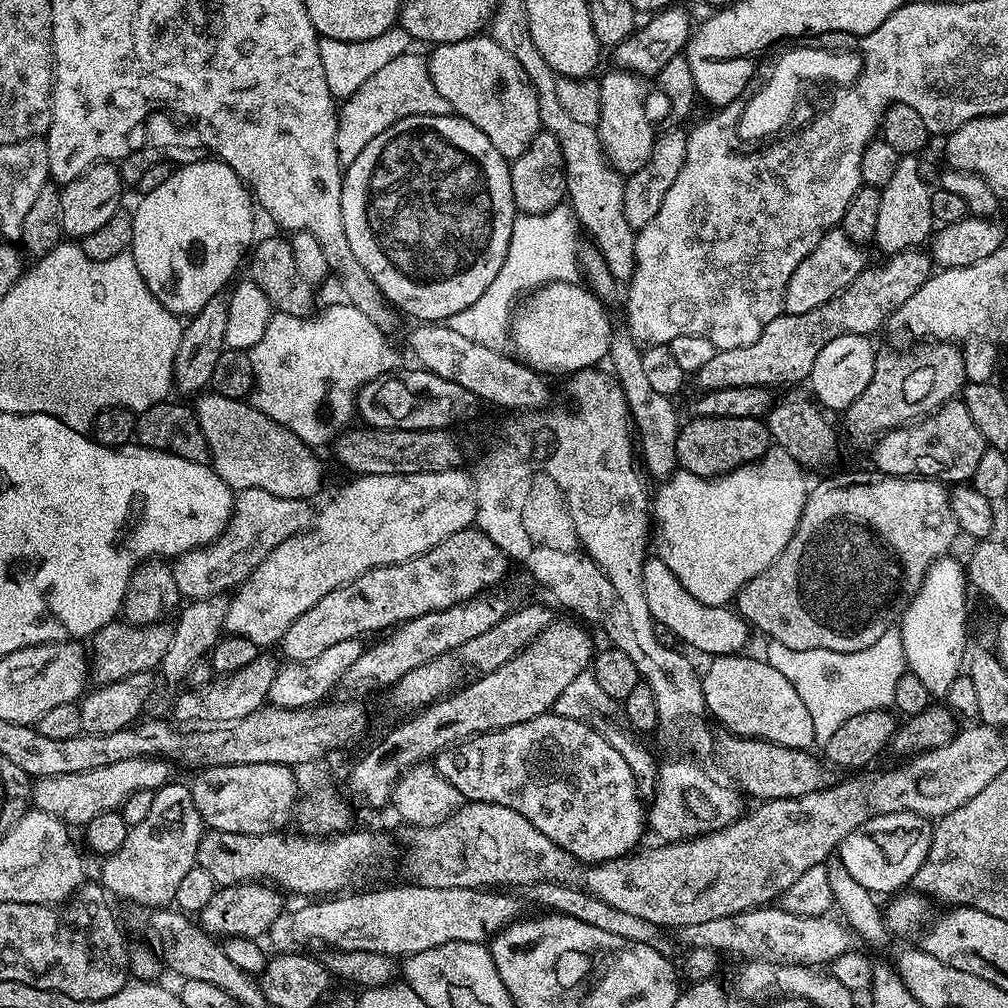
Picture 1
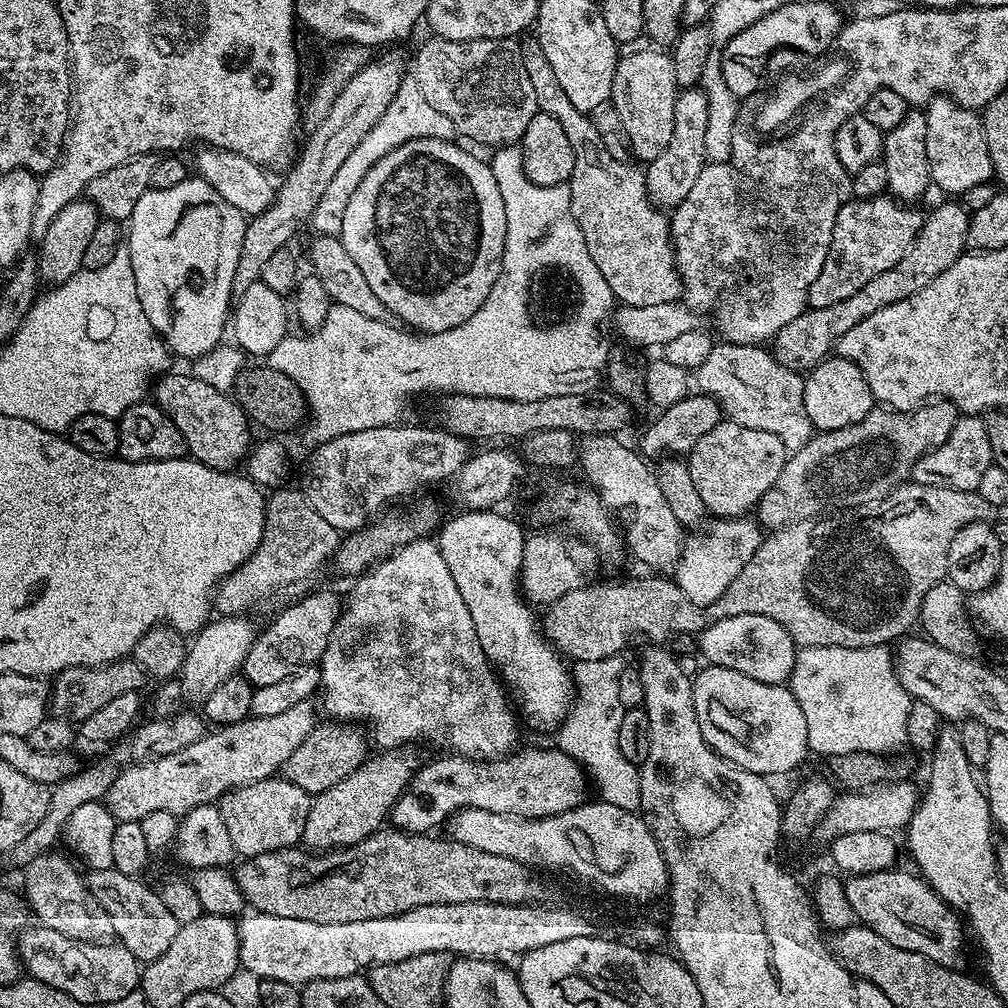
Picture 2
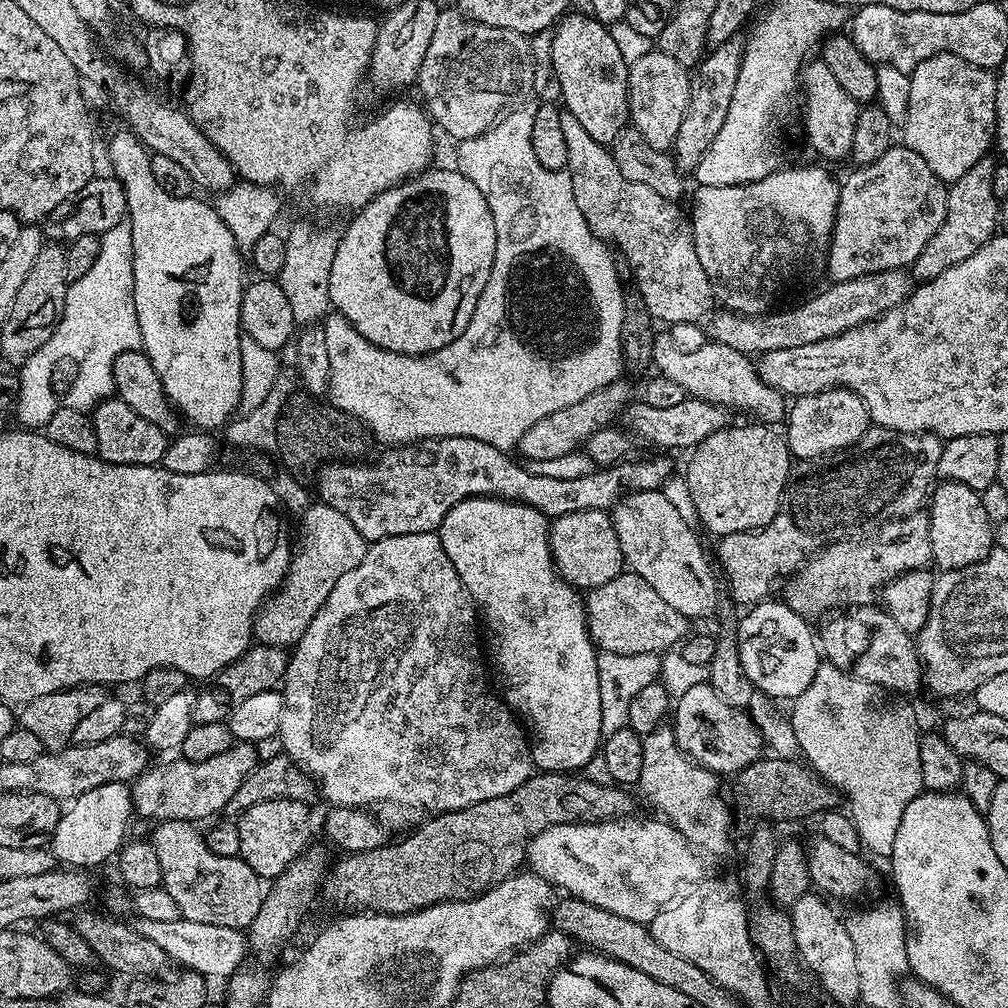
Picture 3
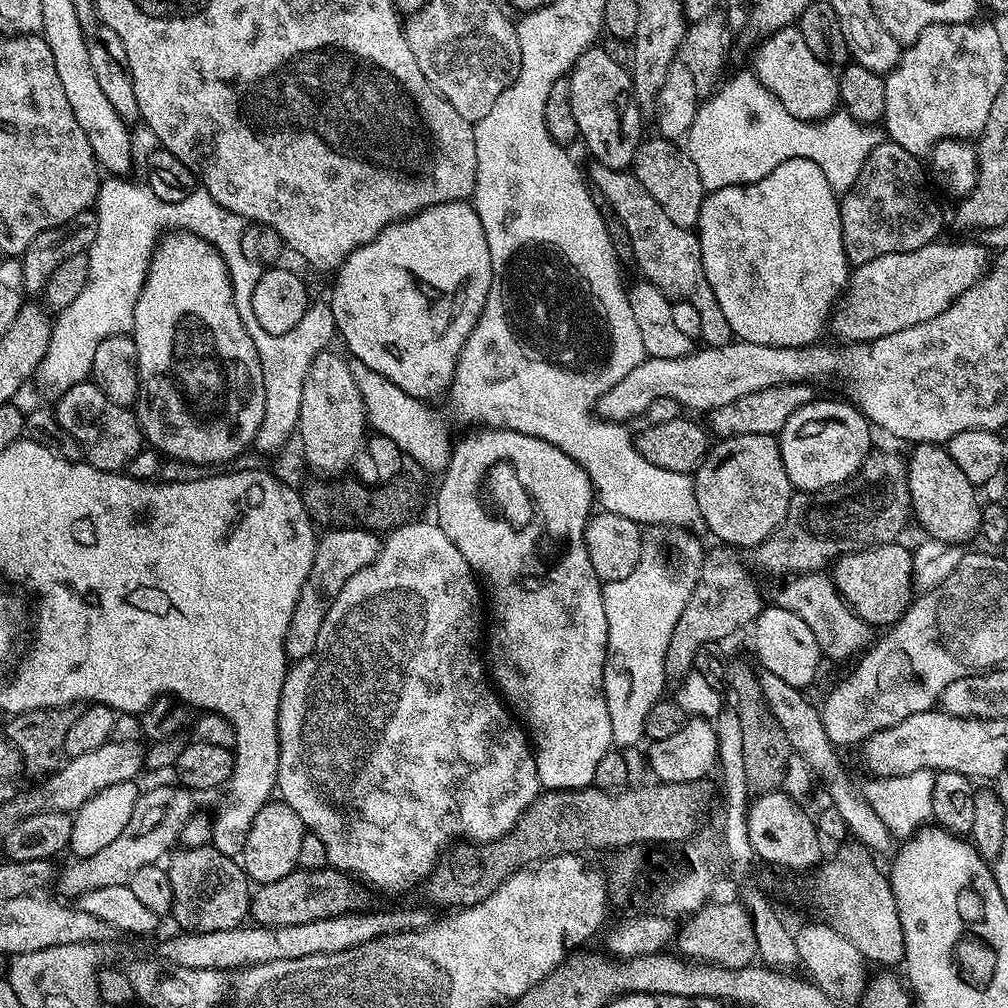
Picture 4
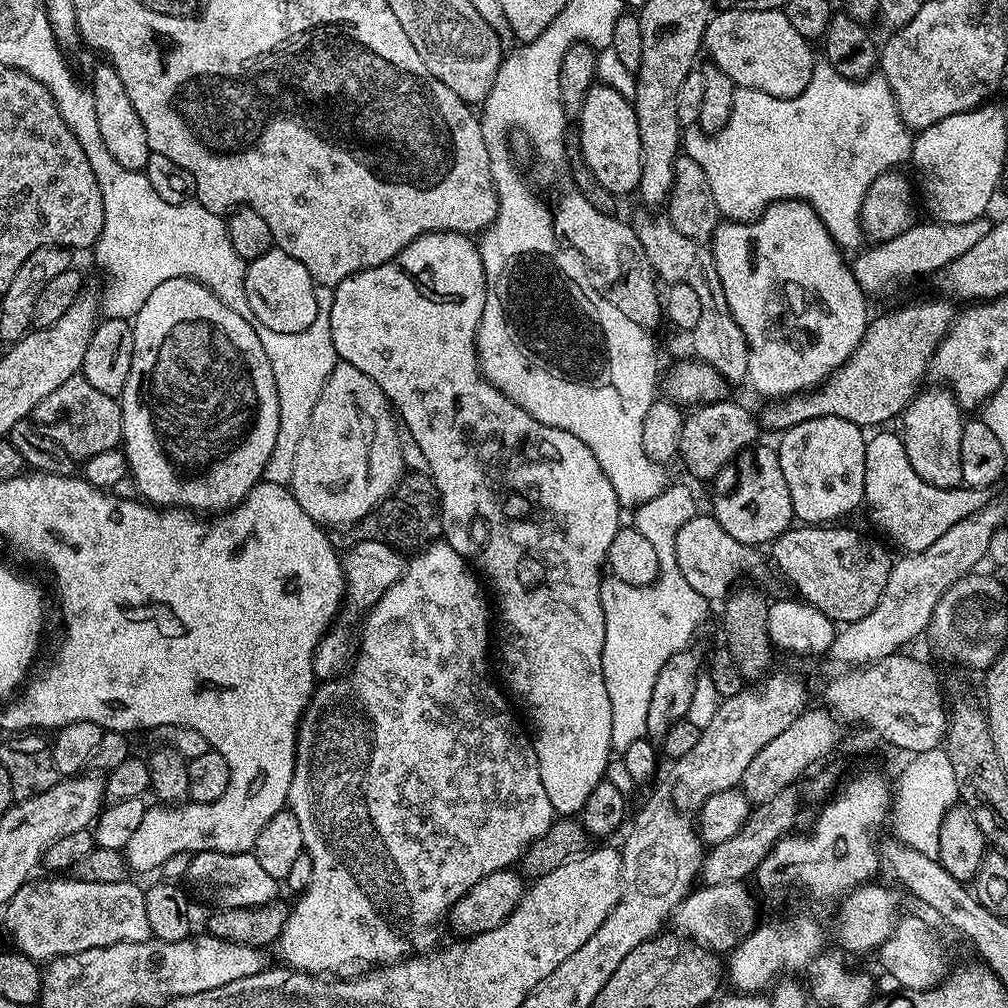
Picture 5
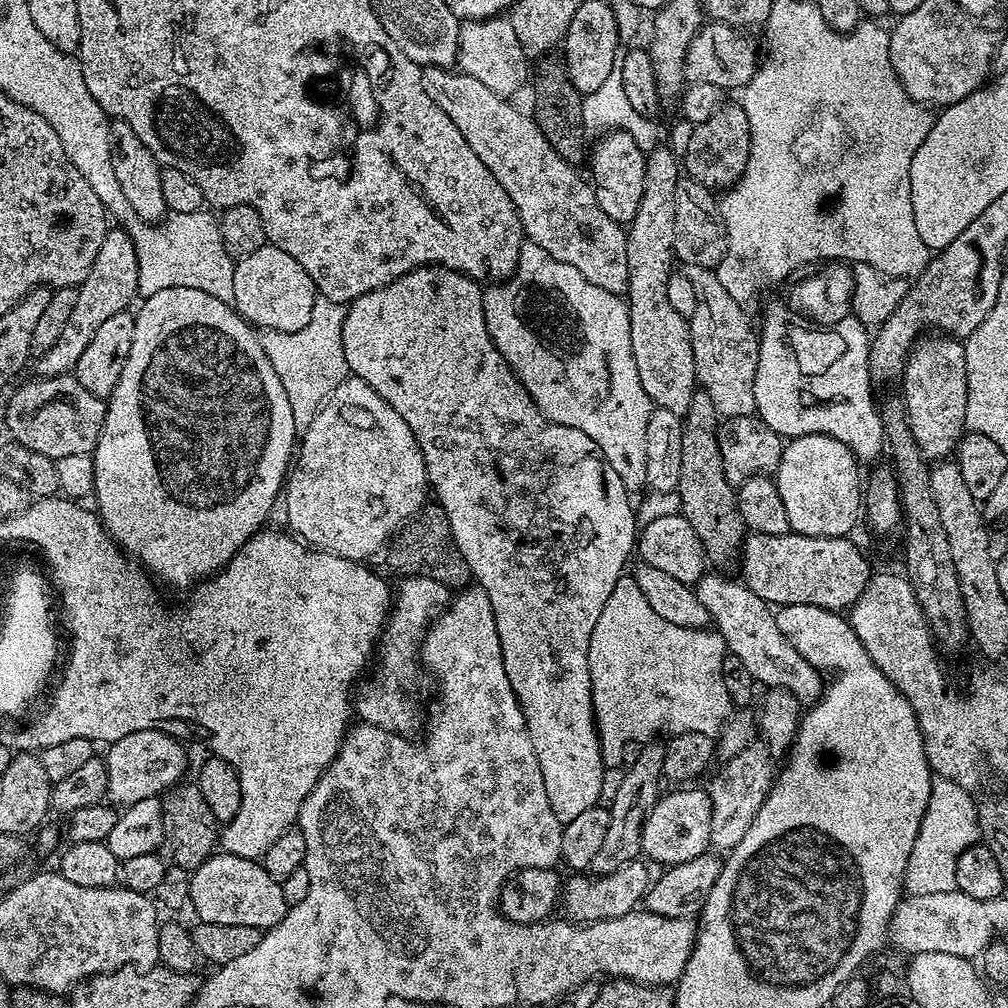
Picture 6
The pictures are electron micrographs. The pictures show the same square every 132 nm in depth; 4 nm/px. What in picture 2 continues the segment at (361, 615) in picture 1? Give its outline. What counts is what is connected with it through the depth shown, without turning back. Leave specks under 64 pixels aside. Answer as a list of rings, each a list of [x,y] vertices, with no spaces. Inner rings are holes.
[[[312,592],[293,599],[289,608],[284,608],[272,620],[268,629],[257,635],[255,642],[244,659],[242,675],[253,689],[262,686],[274,686],[274,682],[282,682],[290,674],[303,668],[319,665],[322,654],[326,650],[326,642],[334,622],[340,617],[341,597],[332,592]]]

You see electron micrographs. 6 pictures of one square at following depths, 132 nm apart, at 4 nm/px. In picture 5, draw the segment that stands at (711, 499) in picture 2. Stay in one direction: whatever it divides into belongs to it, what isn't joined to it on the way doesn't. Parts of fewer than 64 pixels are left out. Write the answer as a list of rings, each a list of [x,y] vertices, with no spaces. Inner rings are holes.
[[[762,442],[744,448],[733,457],[723,470],[711,481],[711,515],[734,538],[753,546],[771,545],[773,540],[793,527],[794,517],[790,502],[790,486],[782,475],[780,453],[775,447],[767,448]]]

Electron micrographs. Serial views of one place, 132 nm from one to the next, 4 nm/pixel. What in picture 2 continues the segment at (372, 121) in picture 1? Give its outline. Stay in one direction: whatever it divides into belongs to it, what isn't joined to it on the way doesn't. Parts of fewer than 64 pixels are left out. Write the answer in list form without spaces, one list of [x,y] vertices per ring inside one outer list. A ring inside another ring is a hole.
[[[411,78],[401,80],[393,101],[390,102],[390,106],[386,106],[386,114],[382,114],[382,118],[378,118],[378,122],[370,126],[370,132],[358,142],[358,146],[354,146],[354,150],[347,155],[342,166],[335,171],[334,178],[326,186],[318,206],[314,206],[310,221],[312,232],[321,236],[339,237],[342,218],[346,214],[346,205],[350,202],[350,194],[354,194],[354,190],[358,188],[358,182],[366,178],[366,170],[370,170],[370,166],[374,166],[378,158],[382,158],[390,150],[411,140],[418,138],[452,140],[456,135],[454,122],[450,122],[446,114],[439,113],[438,110],[434,110],[434,106],[430,106],[430,102],[426,102],[422,90],[418,90],[418,82]]]

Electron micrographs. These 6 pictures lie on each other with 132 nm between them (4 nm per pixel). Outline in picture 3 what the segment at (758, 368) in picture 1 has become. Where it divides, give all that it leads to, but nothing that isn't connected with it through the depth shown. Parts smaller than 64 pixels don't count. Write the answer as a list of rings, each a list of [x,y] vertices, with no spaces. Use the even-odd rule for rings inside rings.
[[[985,158],[974,162],[962,178],[951,181],[946,202],[946,218],[942,226],[938,226],[938,234],[926,242],[922,254],[910,265],[910,272],[917,281],[933,280],[942,274],[942,270],[950,270],[950,266],[958,266],[958,262],[966,262],[970,254],[974,254],[987,240],[998,232],[1000,206],[994,198],[994,170],[996,164]]]

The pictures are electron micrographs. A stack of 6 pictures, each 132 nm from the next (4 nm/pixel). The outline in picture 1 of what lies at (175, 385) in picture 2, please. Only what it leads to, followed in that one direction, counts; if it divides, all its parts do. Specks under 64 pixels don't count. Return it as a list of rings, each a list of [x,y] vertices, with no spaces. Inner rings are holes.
[[[212,390],[201,395],[196,402],[197,404],[194,404],[196,421],[208,443],[210,466],[218,474],[218,478],[222,478],[222,482],[226,482],[228,488],[266,490],[266,494],[274,494],[278,498],[306,501],[311,501],[312,496],[319,494],[320,487],[324,484],[324,468],[320,465],[319,458],[312,453],[315,452],[313,445],[302,442],[302,438],[298,438],[298,434],[286,430],[286,426],[282,426],[271,420],[266,414],[262,414],[262,410],[258,410],[247,399],[226,398]]]

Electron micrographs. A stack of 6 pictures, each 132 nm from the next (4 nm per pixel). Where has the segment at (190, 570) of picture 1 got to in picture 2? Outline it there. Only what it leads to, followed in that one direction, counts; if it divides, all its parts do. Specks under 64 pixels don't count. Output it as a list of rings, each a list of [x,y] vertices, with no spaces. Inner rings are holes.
[[[295,487],[275,489],[264,505],[264,529],[260,544],[242,566],[219,581],[214,592],[214,608],[220,616],[238,616],[247,608],[260,604],[271,592],[280,596],[296,598],[309,587],[316,571],[335,557],[340,547],[341,533],[330,526],[307,504],[306,498]]]

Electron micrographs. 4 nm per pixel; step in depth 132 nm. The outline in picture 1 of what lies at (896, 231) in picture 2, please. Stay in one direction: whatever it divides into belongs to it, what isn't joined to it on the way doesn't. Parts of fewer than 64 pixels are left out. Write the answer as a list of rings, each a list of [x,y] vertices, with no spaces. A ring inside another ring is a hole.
[[[843,227],[830,229],[822,238],[822,242],[818,242],[818,246],[814,246],[814,250],[810,250],[810,254],[798,264],[798,270],[790,274],[790,282],[786,284],[784,295],[784,312],[806,314],[806,310],[814,310],[822,306],[822,302],[830,302],[830,298],[846,290],[846,286],[850,286],[850,282],[854,282],[854,278],[864,272],[864,252],[865,249],[861,245],[854,243],[847,236]]]

